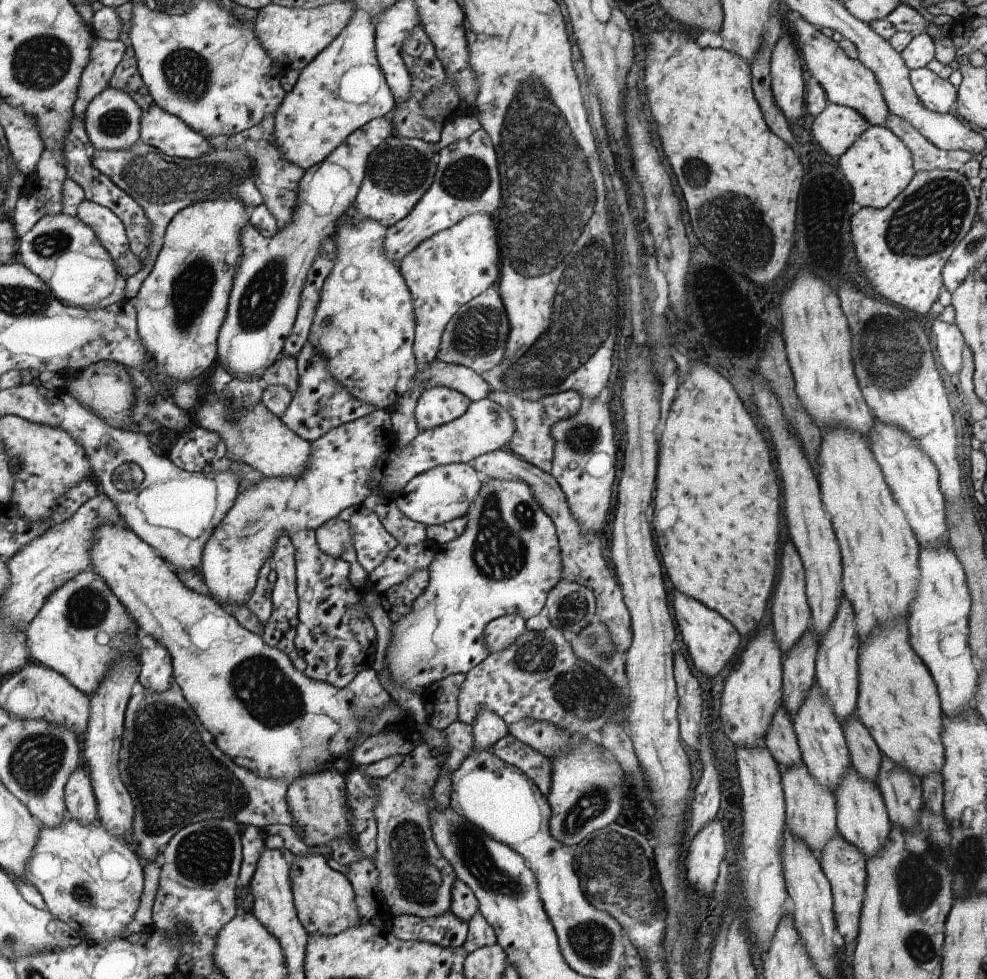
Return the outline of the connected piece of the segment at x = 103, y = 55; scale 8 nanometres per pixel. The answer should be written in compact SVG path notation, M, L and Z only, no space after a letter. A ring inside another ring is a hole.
M95 35L89 63L81 74L77 97L73 104L76 117L82 118L88 103L108 86L112 75L122 60L126 45L120 40L107 41Z

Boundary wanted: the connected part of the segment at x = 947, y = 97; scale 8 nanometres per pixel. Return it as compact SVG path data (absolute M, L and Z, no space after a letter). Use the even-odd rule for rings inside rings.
M927 66L910 71L910 80L920 102L932 112L949 113L957 99L956 88Z

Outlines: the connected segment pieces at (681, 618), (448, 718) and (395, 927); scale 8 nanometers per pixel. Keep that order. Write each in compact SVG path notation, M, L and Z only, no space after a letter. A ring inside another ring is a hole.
M674 589L672 594L672 606L676 611L676 622L680 625L681 638L686 644L686 651L691 656L692 664L708 676L716 676L724 666L729 666L728 662L738 654L740 650L740 634L737 628L730 624L729 620L722 618L718 612L710 610L702 602L688 598L686 594Z
M467 673L451 674L433 682L423 692L419 702L422 712L426 712L428 724L434 729L443 731L457 720L457 695L466 677Z
M451 910L442 914L422 918L418 915L401 914L394 918L391 925L393 933L403 941L424 941L448 948L462 947L467 937L469 924L460 920Z

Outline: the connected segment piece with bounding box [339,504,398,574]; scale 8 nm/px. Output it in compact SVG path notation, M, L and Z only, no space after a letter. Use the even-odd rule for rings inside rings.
M363 504L345 508L339 517L351 526L357 561L368 574L374 572L398 545L378 515Z

